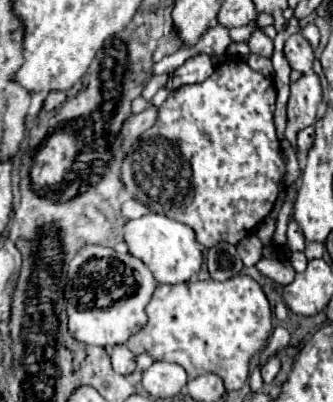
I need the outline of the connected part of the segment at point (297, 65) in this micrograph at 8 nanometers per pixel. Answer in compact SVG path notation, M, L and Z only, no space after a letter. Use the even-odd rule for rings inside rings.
M298 32L292 34L286 44L284 44L284 56L290 64L292 70L298 70L302 74L312 70L312 62L314 62L314 50L310 46L310 42Z

